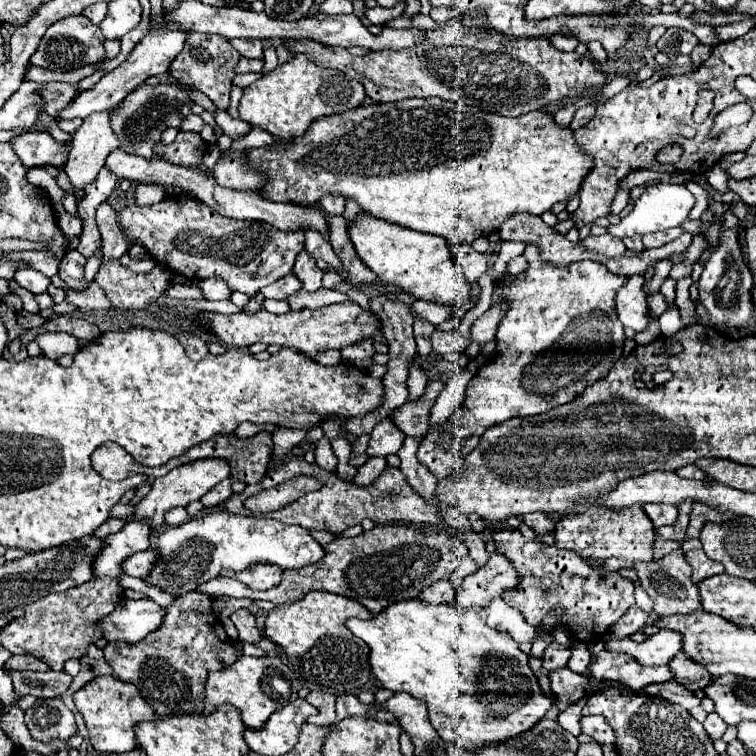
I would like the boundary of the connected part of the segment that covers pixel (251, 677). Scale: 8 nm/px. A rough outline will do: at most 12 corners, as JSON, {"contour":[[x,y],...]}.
{"contour":[[241,655],[209,675],[203,713],[231,703],[263,729],[301,683],[281,657]]}

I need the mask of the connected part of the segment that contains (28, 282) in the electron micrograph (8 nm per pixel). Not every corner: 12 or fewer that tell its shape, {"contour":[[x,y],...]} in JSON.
{"contour":[[31,269],[17,271],[15,281],[35,295],[51,285],[43,273]]}

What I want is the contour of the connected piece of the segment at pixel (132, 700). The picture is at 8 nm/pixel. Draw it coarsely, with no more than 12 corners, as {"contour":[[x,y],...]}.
{"contour":[[97,677],[75,693],[99,753],[137,747],[135,725],[157,719],[137,687]]}

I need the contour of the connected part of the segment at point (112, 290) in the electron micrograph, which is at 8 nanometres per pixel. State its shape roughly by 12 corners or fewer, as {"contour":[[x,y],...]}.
{"contour":[[105,261],[95,281],[117,309],[149,309],[173,273],[135,273]]}

